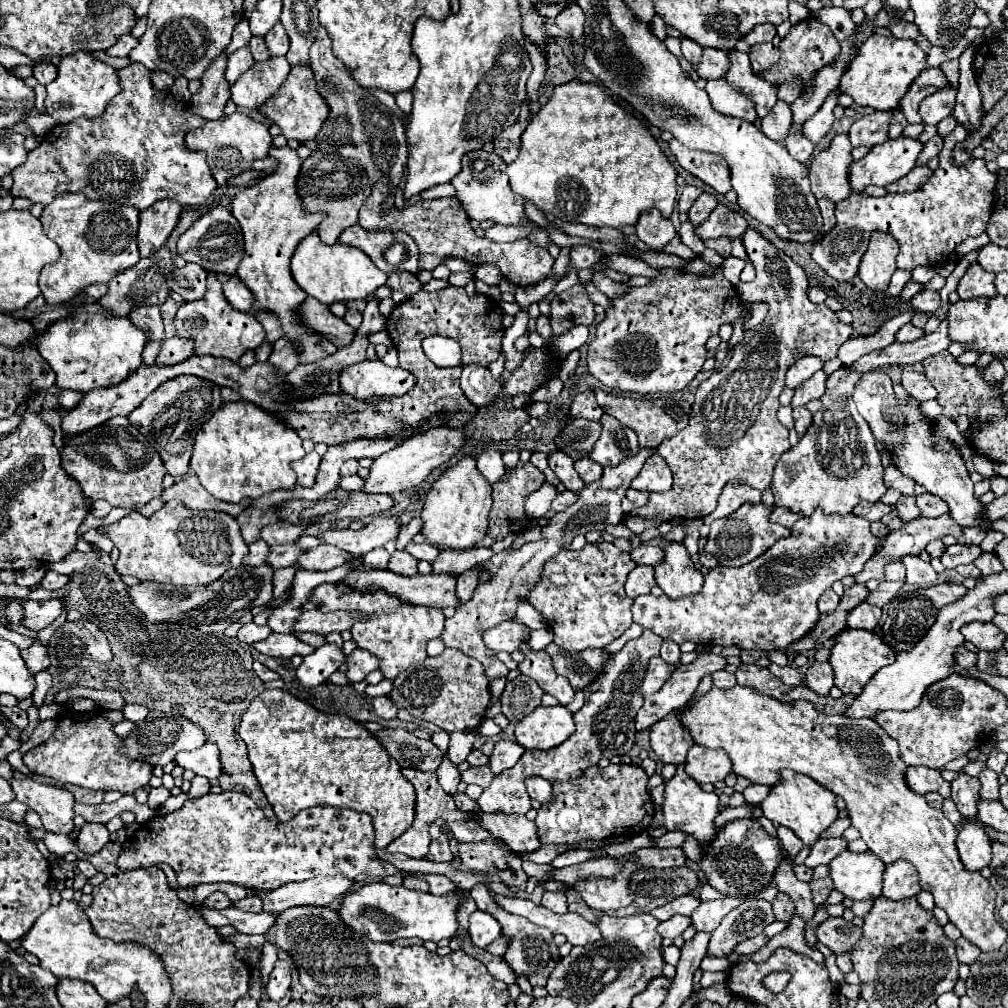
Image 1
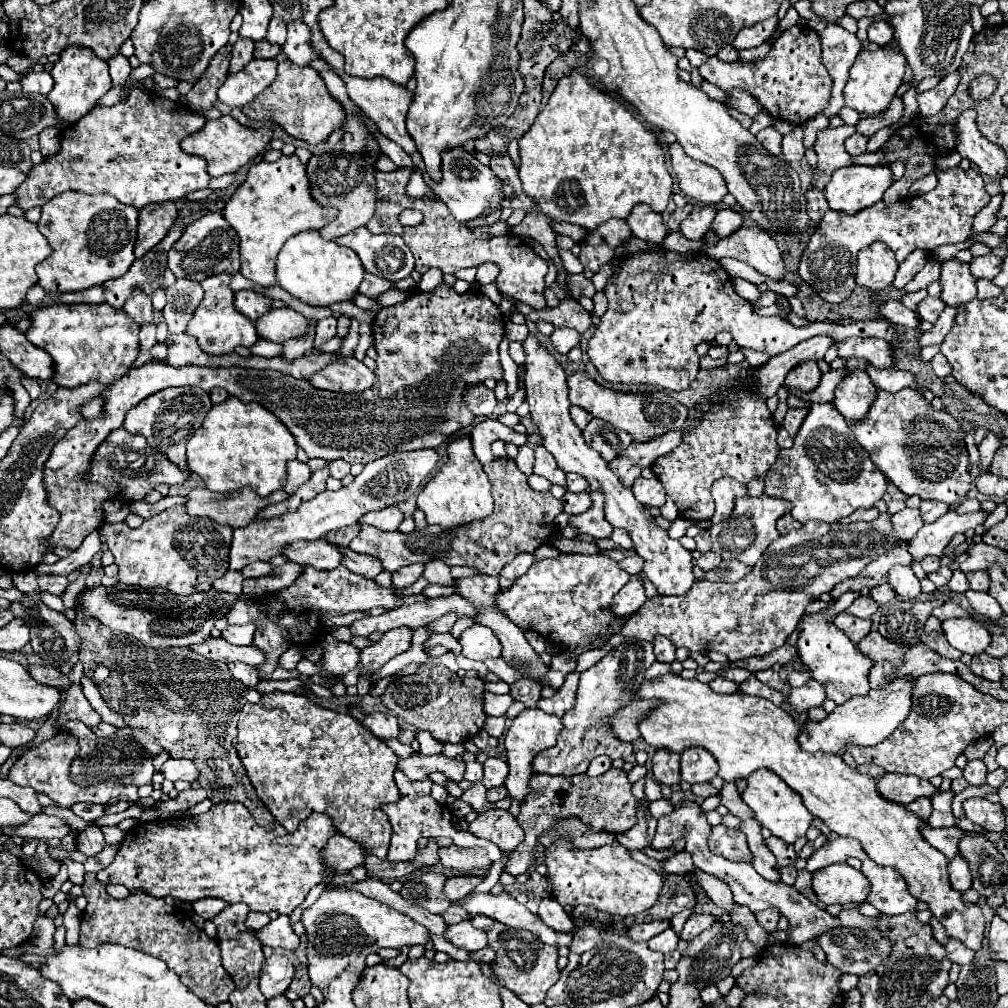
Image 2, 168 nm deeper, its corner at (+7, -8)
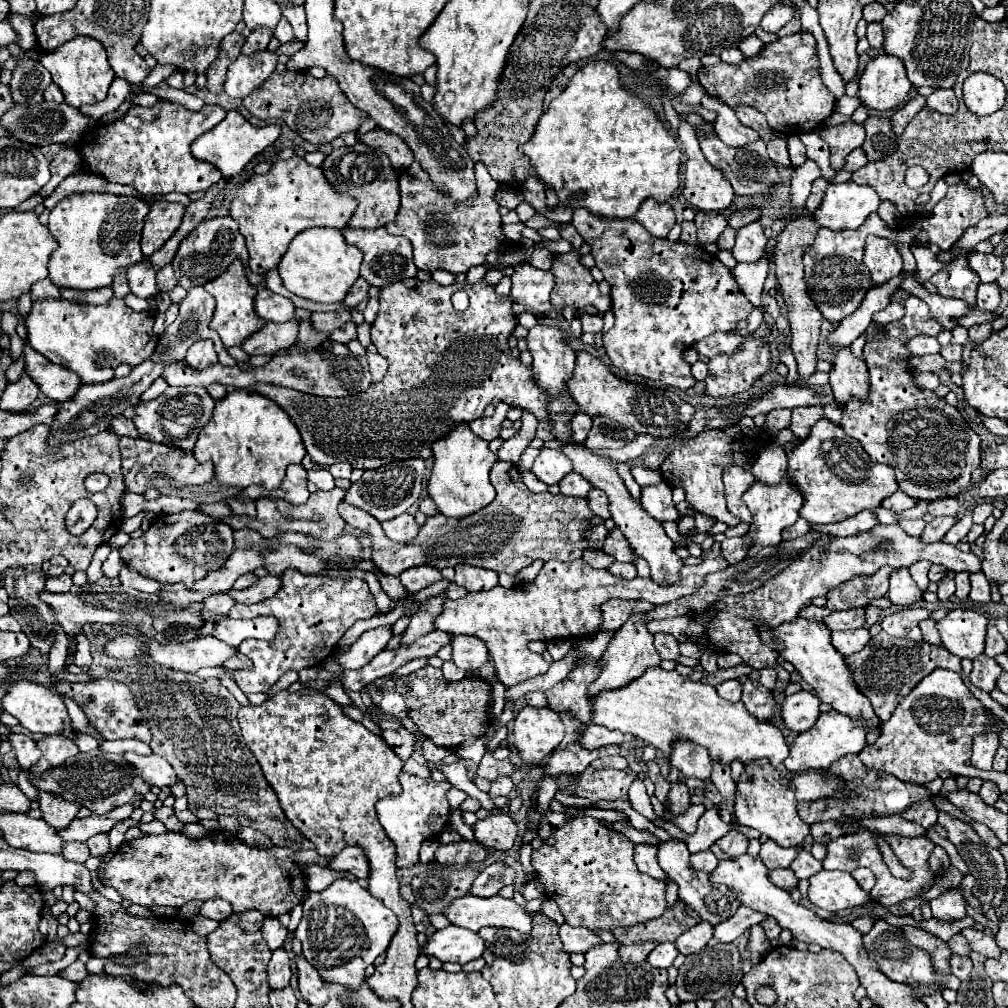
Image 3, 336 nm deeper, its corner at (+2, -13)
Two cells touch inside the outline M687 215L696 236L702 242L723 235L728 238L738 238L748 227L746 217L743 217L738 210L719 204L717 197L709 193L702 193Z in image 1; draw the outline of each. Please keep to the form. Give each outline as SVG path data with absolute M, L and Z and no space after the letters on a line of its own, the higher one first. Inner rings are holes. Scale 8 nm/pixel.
M702 193L699 198L695 200L691 209L689 209L688 221L693 225L693 228L697 228L706 221L709 214L713 212L713 209L718 207L718 200L715 195L710 195L709 193Z
M718 204L713 209L706 221L694 228L696 236L704 242L706 239L715 239L716 237L738 238L747 229L748 223L746 217L731 209L727 205Z

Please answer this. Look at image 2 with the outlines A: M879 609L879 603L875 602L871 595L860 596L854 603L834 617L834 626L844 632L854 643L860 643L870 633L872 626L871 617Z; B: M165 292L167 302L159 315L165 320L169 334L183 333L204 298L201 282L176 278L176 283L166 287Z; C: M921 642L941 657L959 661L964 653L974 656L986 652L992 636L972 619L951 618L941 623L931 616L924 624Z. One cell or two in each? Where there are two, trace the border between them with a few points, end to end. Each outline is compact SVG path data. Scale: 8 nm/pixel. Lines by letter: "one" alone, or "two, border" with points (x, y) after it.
A: two, border (845, 612), (847, 611), (858, 617), (869, 618)
B: one
C: two, border (941, 623), (945, 638), (962, 653)

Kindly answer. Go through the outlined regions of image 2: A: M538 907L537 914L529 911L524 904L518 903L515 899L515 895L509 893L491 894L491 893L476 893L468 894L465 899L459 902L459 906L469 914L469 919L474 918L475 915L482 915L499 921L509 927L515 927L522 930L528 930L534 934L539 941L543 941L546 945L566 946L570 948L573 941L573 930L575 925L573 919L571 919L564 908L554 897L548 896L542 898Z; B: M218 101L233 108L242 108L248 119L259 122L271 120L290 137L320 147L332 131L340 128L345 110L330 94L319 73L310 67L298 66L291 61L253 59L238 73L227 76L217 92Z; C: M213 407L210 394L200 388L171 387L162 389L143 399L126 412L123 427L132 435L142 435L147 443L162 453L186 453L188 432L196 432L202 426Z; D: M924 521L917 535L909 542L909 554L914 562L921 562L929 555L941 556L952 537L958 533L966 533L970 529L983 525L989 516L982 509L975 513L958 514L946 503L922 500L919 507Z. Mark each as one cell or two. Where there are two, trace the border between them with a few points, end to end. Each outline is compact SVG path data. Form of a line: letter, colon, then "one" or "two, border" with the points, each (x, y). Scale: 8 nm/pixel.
A: two, border (537, 913), (537, 916), (548, 926), (556, 930), (572, 932)
B: two, border (279, 62), (275, 79), (242, 108)
C: one
D: two, border (950, 509), (933, 522), (924, 524)

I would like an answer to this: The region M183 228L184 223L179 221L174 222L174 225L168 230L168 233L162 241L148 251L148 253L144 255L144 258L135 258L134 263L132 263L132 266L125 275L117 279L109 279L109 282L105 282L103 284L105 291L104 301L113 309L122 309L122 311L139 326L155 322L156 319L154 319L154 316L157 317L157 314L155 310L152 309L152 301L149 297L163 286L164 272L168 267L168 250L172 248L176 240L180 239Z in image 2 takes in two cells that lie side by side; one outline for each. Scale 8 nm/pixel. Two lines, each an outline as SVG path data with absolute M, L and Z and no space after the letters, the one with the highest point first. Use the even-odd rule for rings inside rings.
M174 222L165 237L144 255L144 258L135 258L134 263L125 275L117 279L109 279L103 284L105 291L104 301L113 309L122 309L130 295L137 290L151 296L157 289L162 288L164 272L168 267L168 250L180 239L184 223Z
M139 290L130 295L127 303L123 305L122 311L136 322L139 326L147 325L156 321L154 316L157 317L157 314L154 309L152 309L152 301L146 293L143 293Z

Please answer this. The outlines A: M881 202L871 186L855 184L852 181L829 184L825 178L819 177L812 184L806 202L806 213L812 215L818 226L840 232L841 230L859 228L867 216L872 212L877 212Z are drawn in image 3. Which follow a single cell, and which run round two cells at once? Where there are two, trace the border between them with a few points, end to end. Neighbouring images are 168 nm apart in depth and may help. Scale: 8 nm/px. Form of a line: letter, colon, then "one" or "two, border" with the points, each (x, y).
A: two, border (828, 183), (824, 195), (812, 215)

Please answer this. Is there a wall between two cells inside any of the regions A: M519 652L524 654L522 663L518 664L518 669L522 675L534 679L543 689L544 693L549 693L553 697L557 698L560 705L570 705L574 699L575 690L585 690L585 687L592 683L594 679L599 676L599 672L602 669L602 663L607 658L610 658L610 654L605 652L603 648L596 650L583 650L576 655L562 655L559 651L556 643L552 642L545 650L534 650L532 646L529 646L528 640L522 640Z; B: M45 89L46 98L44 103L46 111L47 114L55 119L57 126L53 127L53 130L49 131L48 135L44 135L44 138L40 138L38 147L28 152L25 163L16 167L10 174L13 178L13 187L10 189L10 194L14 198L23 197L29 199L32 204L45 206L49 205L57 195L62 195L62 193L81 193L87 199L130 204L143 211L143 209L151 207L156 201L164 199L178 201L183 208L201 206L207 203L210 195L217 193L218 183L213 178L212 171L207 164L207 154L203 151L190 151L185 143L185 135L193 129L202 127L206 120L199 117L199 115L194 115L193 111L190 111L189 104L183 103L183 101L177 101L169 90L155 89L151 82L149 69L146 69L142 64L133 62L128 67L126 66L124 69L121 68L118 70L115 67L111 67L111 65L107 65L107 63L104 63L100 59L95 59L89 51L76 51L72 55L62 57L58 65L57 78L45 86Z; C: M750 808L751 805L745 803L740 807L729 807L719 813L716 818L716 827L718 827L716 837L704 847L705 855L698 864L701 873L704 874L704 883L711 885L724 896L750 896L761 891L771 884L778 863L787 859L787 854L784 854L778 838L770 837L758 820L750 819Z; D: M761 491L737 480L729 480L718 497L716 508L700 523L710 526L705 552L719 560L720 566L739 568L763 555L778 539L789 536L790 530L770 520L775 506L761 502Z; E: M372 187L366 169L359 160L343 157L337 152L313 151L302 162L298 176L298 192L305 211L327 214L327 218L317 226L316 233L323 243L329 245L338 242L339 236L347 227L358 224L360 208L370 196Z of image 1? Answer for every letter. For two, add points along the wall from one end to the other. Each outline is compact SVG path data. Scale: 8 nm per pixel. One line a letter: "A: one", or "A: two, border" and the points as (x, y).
A: two, border (545, 650), (552, 660), (554, 670), (565, 677), (574, 690)
B: two, border (118, 70), (121, 90), (100, 115), (93, 118), (80, 117), (68, 123), (57, 124)
C: two, border (749, 818), (733, 818), (718, 828)
D: two, border (760, 502), (747, 500), (727, 516), (715, 519), (709, 525)
E: one

